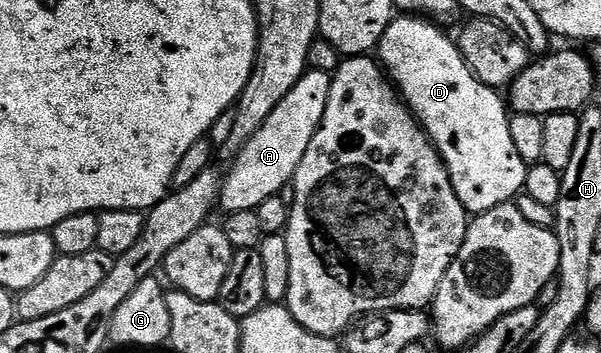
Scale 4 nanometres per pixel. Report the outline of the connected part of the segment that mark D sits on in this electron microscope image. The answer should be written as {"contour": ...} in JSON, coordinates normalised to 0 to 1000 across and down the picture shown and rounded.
{"contour":[[[659,48],[642,82],[642,93],[636,105],[629,136],[629,167],[636,181],[637,198],[642,204],[644,221],[656,238],[661,261],[669,272],[671,289],[677,292],[681,314],[699,343],[699,357],[705,363],[705,374],[712,380],[712,391],[719,397],[725,425],[739,450],[739,465],[745,482],[749,513],[755,524],[755,547],[762,547],[762,569],[769,569],[769,581],[779,595],[780,612],[790,615],[809,603],[815,592],[822,592],[837,575],[854,572],[874,538],[879,513],[880,465],[869,456],[869,445],[862,445],[862,422],[855,422],[855,397],[849,391],[849,334],[847,306],[842,300],[840,283],[835,278],[834,261],[822,246],[802,241],[802,229],[795,229],[795,218],[789,218],[789,207],[782,207],[782,195],[775,184],[775,173],[769,161],[760,113],[744,99],[737,74],[727,71],[724,62],[714,59],[705,48]]]}

